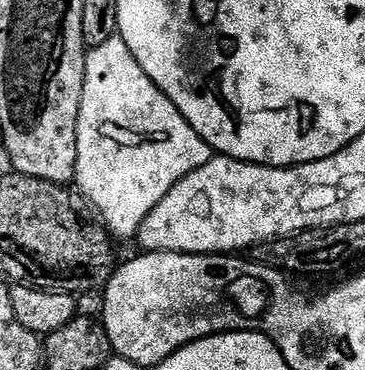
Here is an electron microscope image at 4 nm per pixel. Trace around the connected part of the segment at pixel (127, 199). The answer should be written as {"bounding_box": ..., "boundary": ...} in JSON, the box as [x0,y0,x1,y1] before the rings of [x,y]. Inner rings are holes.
{"bounding_box":[77,35,212,238],"boundary":[[[117,35],[93,46],[86,55],[84,95],[78,116],[77,192],[96,210],[115,238],[133,238],[144,219],[192,171],[212,156],[209,143],[176,111],[176,103],[144,75],[140,63]],[[120,123],[126,129],[126,153],[102,151],[102,125]]]}

